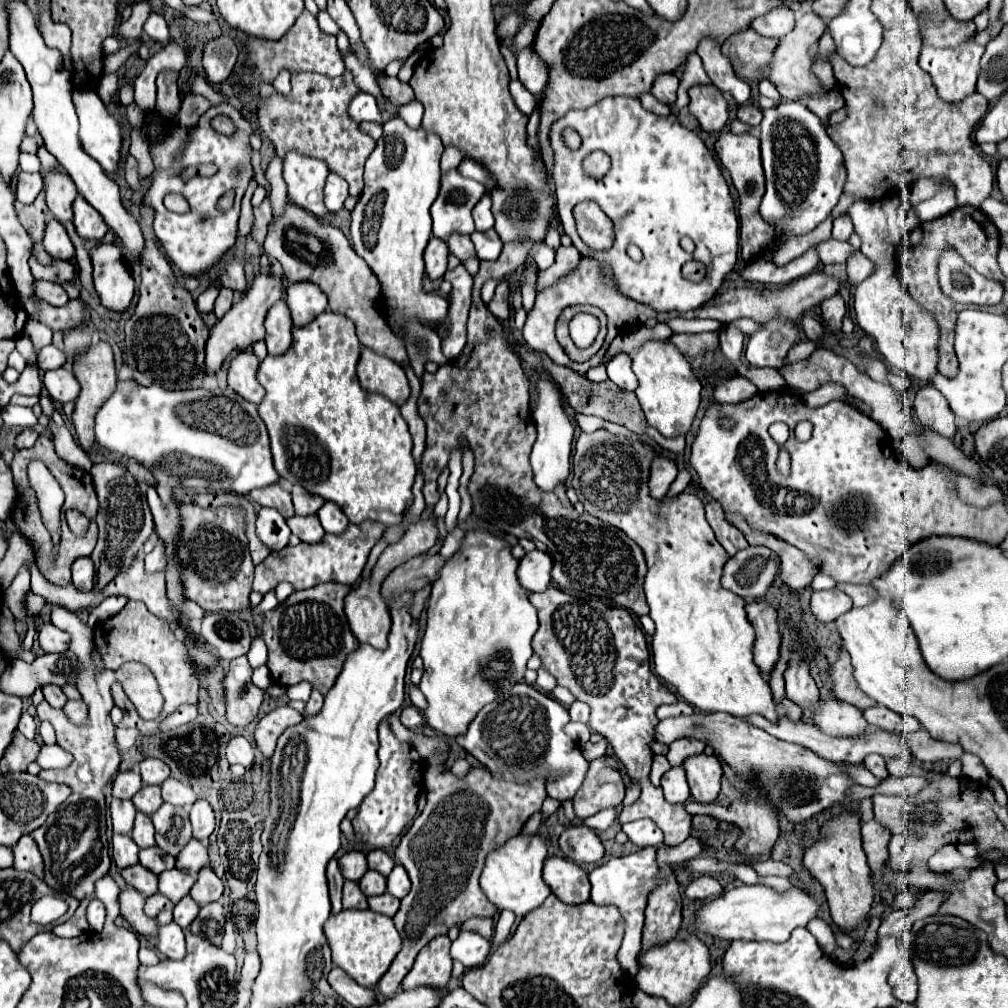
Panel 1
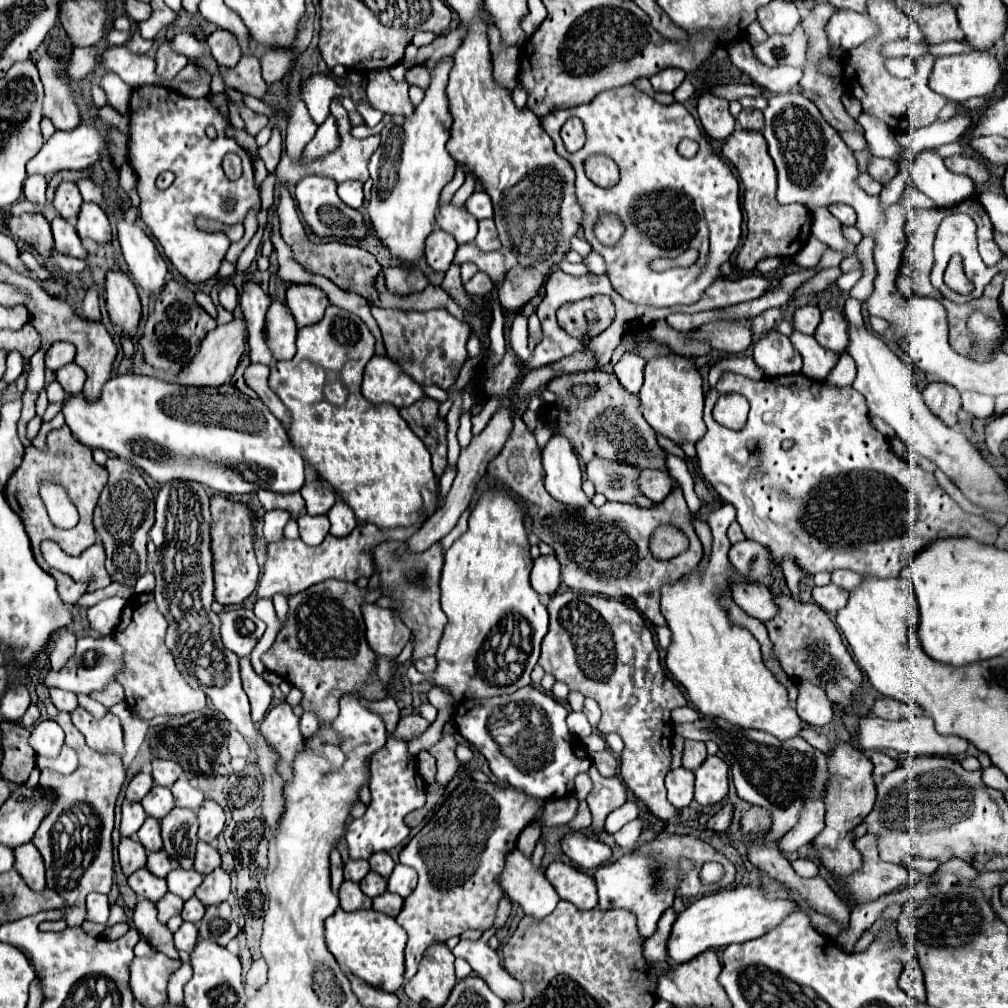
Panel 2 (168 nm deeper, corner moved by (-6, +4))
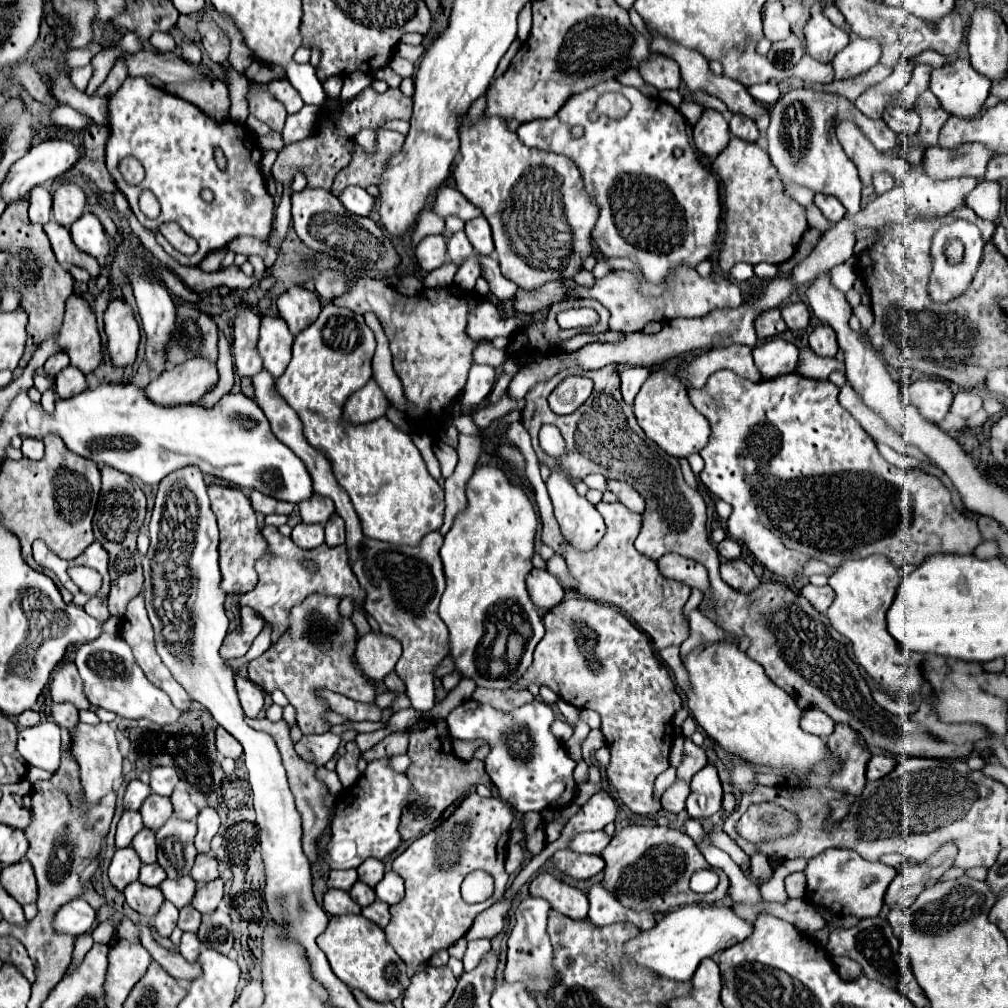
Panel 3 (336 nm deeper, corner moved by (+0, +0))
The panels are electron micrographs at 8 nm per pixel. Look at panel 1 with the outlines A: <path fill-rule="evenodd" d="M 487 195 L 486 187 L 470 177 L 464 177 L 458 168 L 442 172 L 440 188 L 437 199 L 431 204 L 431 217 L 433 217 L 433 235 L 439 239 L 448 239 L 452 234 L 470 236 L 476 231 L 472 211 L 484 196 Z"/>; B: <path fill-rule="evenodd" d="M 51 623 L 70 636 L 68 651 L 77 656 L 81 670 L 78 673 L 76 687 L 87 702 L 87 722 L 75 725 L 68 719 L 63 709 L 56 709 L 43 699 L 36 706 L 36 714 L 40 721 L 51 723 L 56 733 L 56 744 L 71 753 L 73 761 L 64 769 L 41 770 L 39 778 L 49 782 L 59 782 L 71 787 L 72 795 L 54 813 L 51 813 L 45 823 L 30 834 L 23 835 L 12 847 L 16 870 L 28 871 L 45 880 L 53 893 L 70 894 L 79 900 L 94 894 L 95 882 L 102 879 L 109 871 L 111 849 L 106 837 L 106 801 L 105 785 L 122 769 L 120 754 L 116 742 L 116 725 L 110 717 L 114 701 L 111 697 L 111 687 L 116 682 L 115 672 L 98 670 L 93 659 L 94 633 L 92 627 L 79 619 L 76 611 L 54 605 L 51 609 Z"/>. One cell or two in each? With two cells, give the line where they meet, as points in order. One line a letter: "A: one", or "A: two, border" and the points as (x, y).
A: one
B: two, border (30, 834), (42, 858), (44, 878)

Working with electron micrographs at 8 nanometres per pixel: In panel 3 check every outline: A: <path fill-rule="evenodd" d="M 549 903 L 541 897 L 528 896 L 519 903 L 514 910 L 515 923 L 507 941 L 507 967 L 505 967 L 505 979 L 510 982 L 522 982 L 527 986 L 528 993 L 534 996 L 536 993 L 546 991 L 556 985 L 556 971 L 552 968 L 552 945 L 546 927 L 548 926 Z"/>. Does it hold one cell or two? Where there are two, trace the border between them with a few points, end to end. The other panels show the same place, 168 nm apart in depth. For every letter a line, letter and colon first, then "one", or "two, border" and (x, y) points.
A: one

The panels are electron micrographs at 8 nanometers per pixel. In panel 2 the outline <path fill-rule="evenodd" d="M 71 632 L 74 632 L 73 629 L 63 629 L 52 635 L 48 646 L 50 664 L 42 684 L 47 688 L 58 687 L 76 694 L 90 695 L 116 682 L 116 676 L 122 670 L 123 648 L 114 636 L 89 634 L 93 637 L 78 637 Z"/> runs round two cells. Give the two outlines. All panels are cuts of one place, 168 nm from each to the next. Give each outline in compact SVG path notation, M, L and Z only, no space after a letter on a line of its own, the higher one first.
M63 629L52 635L48 646L50 664L48 669L53 671L62 671L66 663L73 658L76 652L76 641L78 635L73 635L73 629Z
M79 635L73 658L66 663L65 667L62 667L62 671L47 669L42 684L47 688L58 687L58 689L66 689L76 694L90 695L94 691L101 691L110 683L116 682L116 676L121 674L123 664L122 645L114 639L113 635L89 635L93 637Z

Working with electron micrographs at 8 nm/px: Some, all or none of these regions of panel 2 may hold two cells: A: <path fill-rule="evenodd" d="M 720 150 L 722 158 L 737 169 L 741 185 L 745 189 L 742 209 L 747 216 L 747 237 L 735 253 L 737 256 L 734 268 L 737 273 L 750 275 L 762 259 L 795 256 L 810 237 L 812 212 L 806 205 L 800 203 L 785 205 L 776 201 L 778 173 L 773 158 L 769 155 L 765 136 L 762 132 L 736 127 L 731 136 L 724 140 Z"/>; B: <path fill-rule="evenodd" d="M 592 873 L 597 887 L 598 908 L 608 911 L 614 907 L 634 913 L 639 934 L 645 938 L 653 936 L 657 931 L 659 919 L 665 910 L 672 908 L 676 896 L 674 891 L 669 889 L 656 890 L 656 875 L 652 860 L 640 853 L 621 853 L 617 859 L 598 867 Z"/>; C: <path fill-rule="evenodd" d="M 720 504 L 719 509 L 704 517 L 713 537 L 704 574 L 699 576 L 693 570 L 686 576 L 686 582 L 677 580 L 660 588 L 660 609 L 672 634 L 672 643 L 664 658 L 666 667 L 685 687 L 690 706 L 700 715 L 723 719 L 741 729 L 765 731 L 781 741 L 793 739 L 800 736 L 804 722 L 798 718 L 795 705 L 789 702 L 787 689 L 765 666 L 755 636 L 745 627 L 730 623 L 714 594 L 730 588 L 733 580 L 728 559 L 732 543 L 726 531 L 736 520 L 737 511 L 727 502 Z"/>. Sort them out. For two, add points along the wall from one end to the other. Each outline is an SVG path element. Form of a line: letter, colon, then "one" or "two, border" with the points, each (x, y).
A: one
B: one
C: one

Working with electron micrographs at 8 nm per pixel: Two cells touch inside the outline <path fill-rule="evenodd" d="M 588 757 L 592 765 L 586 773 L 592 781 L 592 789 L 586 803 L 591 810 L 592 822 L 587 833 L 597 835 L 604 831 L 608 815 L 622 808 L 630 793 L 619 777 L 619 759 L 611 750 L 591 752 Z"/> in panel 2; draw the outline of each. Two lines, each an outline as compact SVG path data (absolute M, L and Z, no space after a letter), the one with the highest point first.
M608 748L597 753L588 753L588 757L591 758L592 764L598 767L601 776L610 778L619 775L619 759Z
M592 764L586 773L589 774L592 781L591 792L586 798L592 816L587 833L588 835L597 835L604 831L608 815L612 811L622 808L622 805L629 800L630 793L619 775L605 778L601 776L595 764Z

